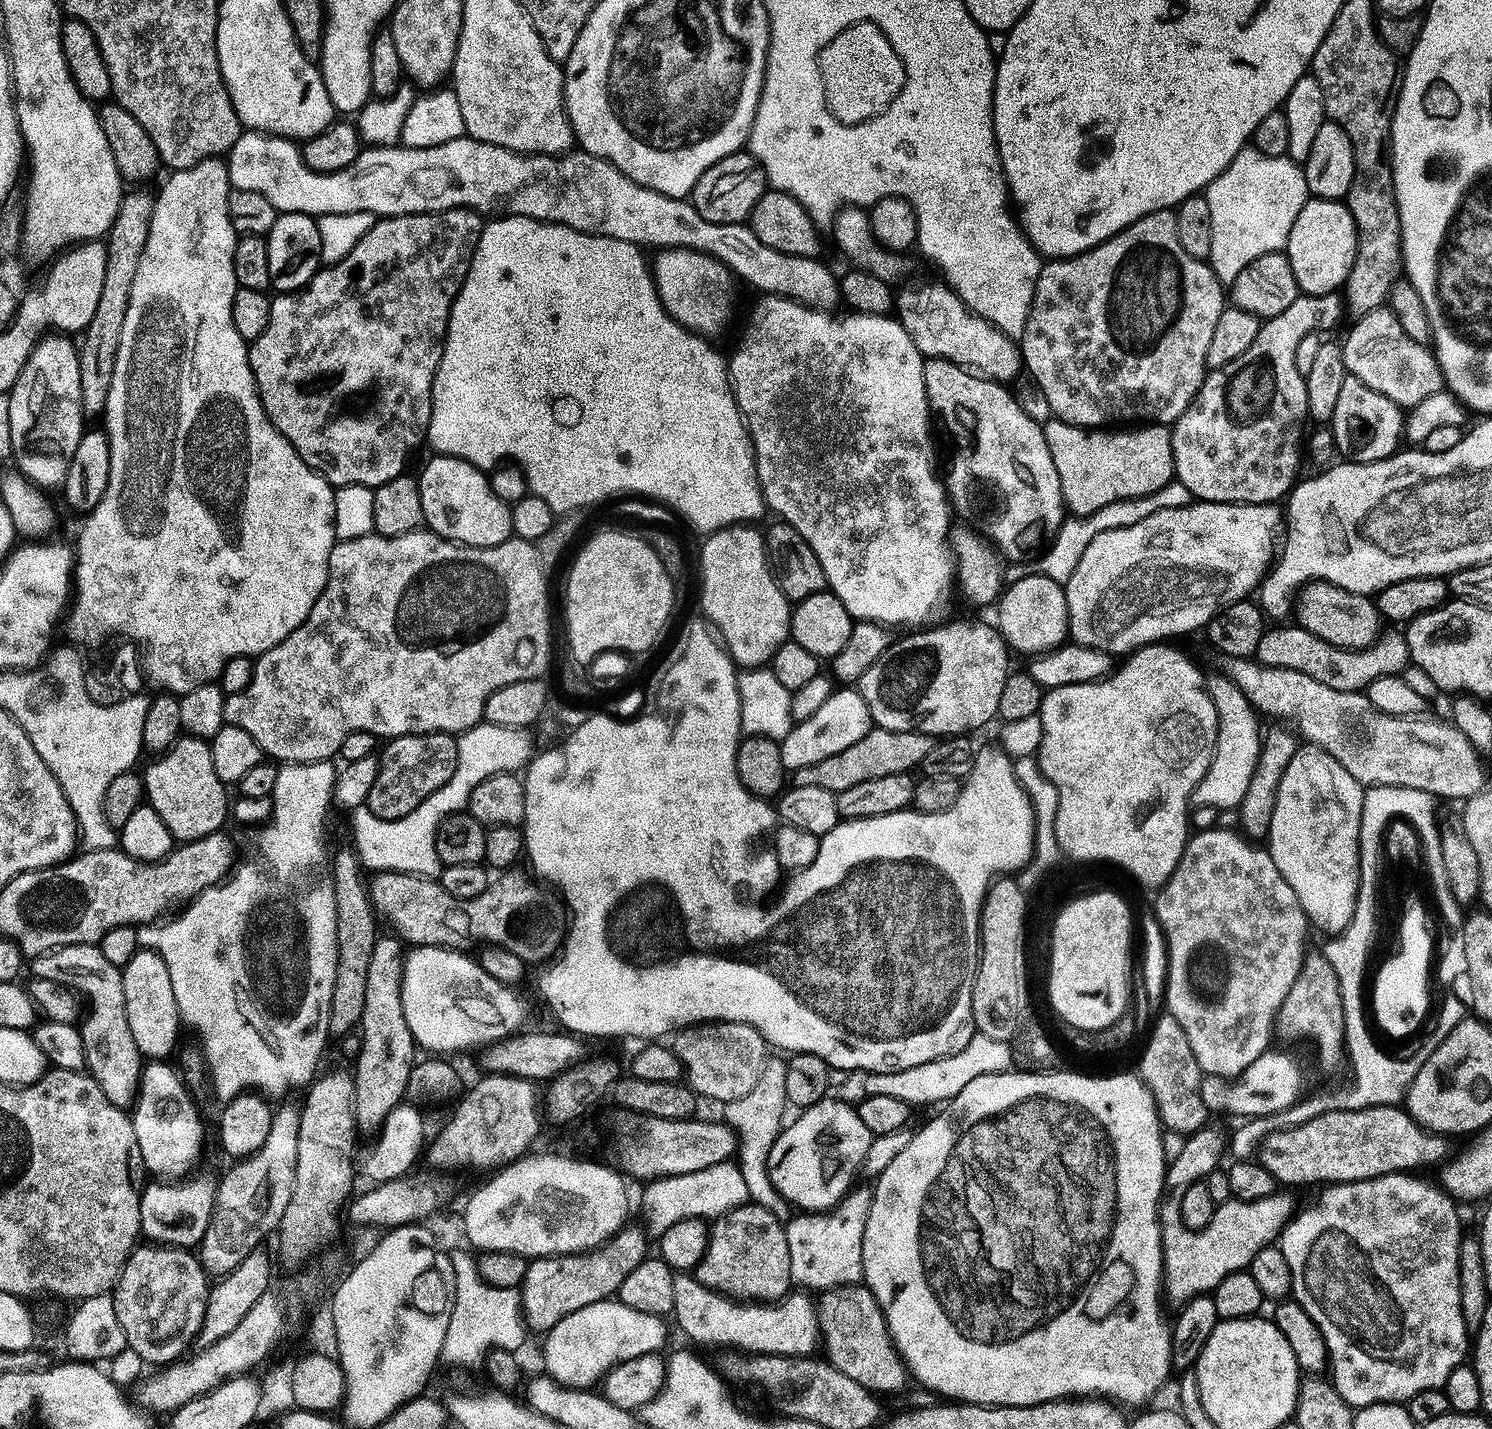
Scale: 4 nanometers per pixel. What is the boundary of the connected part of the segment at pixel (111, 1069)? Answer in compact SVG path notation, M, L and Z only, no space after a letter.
M87 944L86 946L70 946L60 952L49 952L47 956L35 957L34 964L41 977L56 980L72 992L88 999L88 1017L82 1025L82 1033L85 1046L85 1058L87 1071L92 1079L102 1086L102 1094L114 1102L114 1106L128 1110L135 1105L140 1095L140 1080L144 1077L146 1067L145 1057L138 1050L138 1042L134 1042L134 1034L130 1034L130 1018L126 1014L126 994L124 993L124 974L121 969L115 968L106 954L100 952L99 947Z

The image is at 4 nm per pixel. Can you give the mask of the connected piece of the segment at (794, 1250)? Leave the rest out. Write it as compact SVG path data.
M853 1187L847 1199L831 1212L800 1214L787 1225L793 1285L801 1284L801 1289L825 1294L864 1284L862 1242L866 1242L866 1222L870 1222L874 1191L871 1187L860 1187Z

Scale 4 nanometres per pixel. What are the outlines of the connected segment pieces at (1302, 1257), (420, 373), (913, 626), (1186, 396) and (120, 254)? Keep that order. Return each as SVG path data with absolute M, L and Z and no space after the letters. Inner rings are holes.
M1412 1174L1383 1176L1377 1180L1363 1180L1357 1184L1338 1184L1328 1186L1317 1198L1316 1204L1308 1209L1297 1211L1284 1228L1284 1235L1278 1241L1278 1247L1284 1253L1286 1262L1290 1262L1292 1275L1292 1296L1297 1304L1310 1314L1310 1318L1322 1330L1322 1338L1328 1347L1330 1365L1330 1383L1342 1394L1342 1398L1354 1410L1372 1407L1375 1404L1407 1405L1418 1394L1435 1388L1443 1389L1444 1383L1454 1374L1454 1370L1465 1367L1470 1356L1470 1333L1466 1318L1462 1314L1462 1286L1460 1285L1460 1212L1457 1201L1453 1200L1443 1188L1435 1183L1415 1180Z
M469 208L455 212L433 212L431 216L390 216L377 219L375 226L360 239L358 246L354 246L352 253L342 262L321 267L316 277L301 292L280 294L273 299L270 326L266 326L262 338L251 341L248 353L256 385L260 391L260 400L273 426L287 438L290 446L294 446L294 450L298 450L302 462L306 462L306 466L313 468L320 476L325 476L332 483L333 488L353 490L352 488L364 487L375 490L386 486L386 482L405 475L409 471L408 459L420 447L425 447L432 421L434 382L442 366L444 347L448 345L450 318L458 294L472 269L474 254L478 250L478 242L482 238L485 227L485 217ZM374 338L394 338L394 352L388 360L384 358L382 366L380 366L380 356L376 360L376 352L380 350L374 350Z
M764 294L752 308L748 325L740 336L736 353L728 360L728 381L732 383L732 393L738 410L744 415L748 435L752 438L752 449L756 455L756 477L764 495L769 513L780 516L818 554L819 571L823 572L827 587L846 606L853 621L881 624L889 630L920 630L933 623L932 615L940 608L940 603L954 588L958 576L958 561L952 552L950 537L954 527L954 509L948 498L948 490L943 479L936 477L936 444L932 441L934 417L928 401L928 387L924 365L926 358L914 346L914 338L906 334L899 319L887 316L832 316L831 311L807 308L785 296Z
M1165 210L1162 212L1155 212L1149 216L1143 216L1138 222L1131 224L1125 232L1120 233L1119 236L1114 237L1112 240L1106 241L1105 244L1099 244L1093 252L1084 252L1081 256L1073 256L1071 258L1065 258L1062 260L1052 260L1051 262L1045 263L1040 270L1040 277L1036 283L1036 293L1034 294L1034 302L1032 303L1032 313L1028 319L1028 325L1024 331L1022 337L1022 364L1030 375L1036 379L1038 387L1044 391L1044 400L1048 403L1048 408L1052 411L1051 415L1057 420L1061 420L1063 424L1070 425L1071 428L1087 428L1089 430L1108 430L1113 426L1172 426L1175 425L1176 421L1180 420L1186 414L1186 410L1196 400L1196 396L1202 390L1205 379L1210 371L1208 366L1208 351L1210 350L1210 342L1214 342L1214 330L1218 326L1218 318L1222 318L1224 309L1226 307L1226 288L1225 285L1221 284L1215 272L1212 271L1211 267L1205 261L1195 260L1190 258L1190 254L1186 254L1186 250L1182 250L1182 242L1178 240L1178 226L1176 225L1175 215L1171 211ZM1150 354L1150 362L1146 364L1146 360L1136 360L1136 356L1148 356Z
M129 191L124 197L112 231L106 237L106 286L102 289L102 302L98 302L94 322L90 322L88 331L83 333L84 344L80 348L82 402L84 415L88 418L103 417L108 405L110 386L114 382L114 362L118 362L118 346L122 346L122 325L126 322L126 310L130 306L130 290L134 286L134 277L138 275L138 262L142 262L142 254L146 250L155 205L153 193Z

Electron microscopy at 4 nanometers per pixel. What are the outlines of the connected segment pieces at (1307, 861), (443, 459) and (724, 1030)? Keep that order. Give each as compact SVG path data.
M1304 746L1290 762L1277 792L1270 833L1270 851L1282 878L1298 894L1304 913L1328 936L1335 938L1348 931L1354 921L1360 896L1360 835L1363 828L1365 791L1363 786L1330 753L1315 746Z
M437 455L424 468L424 473L419 473L420 493L422 494L422 510L424 511L425 525L442 538L453 540L456 544L465 544L471 548L493 548L502 546L507 540L513 539L512 511L509 505L494 494L491 479L481 469L467 464L453 456Z
M718 1022L715 1024L708 1024L704 1026L708 1032L716 1032L716 1036L701 1036L700 1040L696 1040L695 1037L687 1037L681 1035L679 1056L688 1056L688 1051L693 1051L692 1060L685 1062L685 1073L690 1089L696 1093L697 1097L712 1098L716 1102L720 1102L721 1105L727 1105L730 1103L738 1102L754 1088L762 1074L768 1061L770 1059L770 1045L761 1032L752 1027L746 1026L745 1023L726 1023Z

